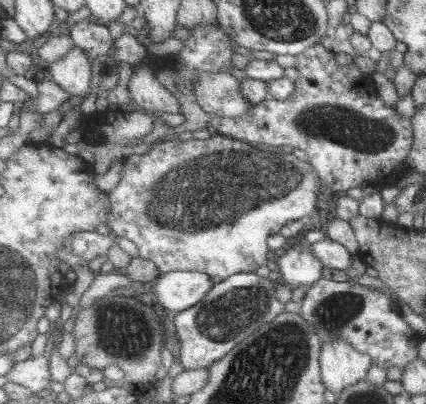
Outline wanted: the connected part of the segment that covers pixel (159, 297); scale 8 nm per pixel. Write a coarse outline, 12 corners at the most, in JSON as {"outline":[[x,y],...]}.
{"outline":[[174,271],[157,278],[153,297],[172,315],[189,310],[216,283],[206,273]]}

